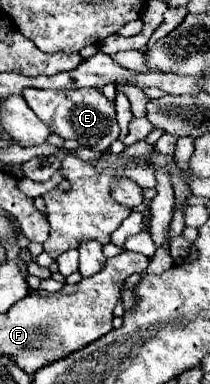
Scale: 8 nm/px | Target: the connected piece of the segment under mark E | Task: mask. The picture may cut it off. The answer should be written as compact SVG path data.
M80 88L80 90L24 90L26 104L34 110L34 114L50 126L50 130L62 138L70 138L80 142L86 148L94 148L106 152L108 146L118 138L118 122L114 112L114 102L108 102L106 96L98 88Z

